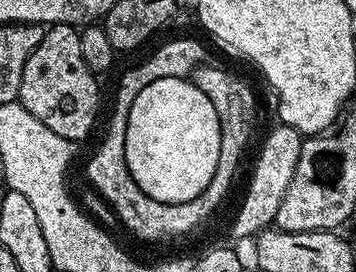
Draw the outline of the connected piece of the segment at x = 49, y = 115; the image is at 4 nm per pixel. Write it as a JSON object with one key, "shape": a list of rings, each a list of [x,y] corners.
{"shape":[[[54,25],[45,28],[42,43],[34,47],[34,55],[22,67],[22,87],[19,102],[34,119],[46,123],[54,135],[79,143],[92,129],[100,109],[100,85],[97,74],[86,67],[82,59],[82,43],[77,26]]]}

